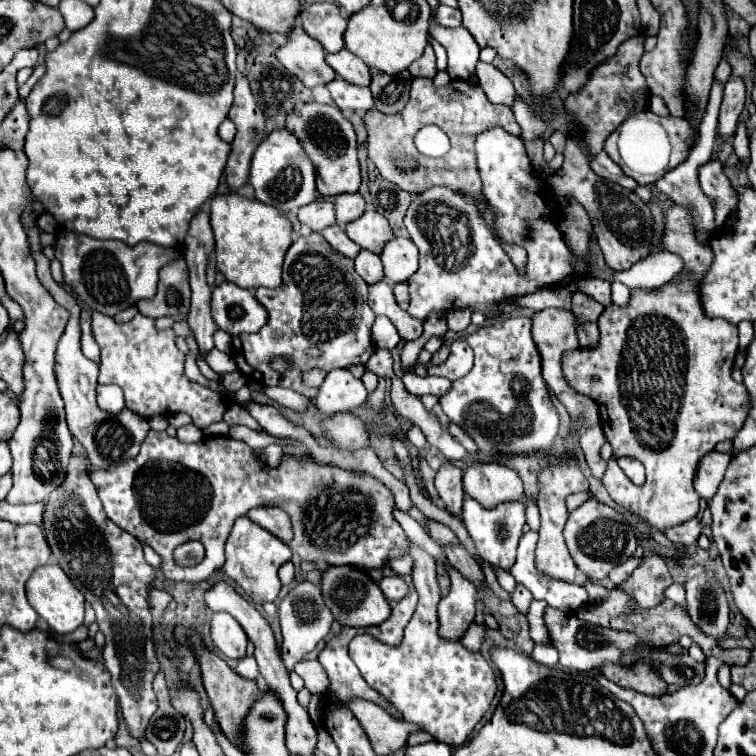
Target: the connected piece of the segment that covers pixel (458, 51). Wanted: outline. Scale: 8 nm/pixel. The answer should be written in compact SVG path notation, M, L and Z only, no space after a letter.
M430 24L430 36L448 52L448 74L452 80L474 80L480 48L470 34L462 36L462 28L438 28Z

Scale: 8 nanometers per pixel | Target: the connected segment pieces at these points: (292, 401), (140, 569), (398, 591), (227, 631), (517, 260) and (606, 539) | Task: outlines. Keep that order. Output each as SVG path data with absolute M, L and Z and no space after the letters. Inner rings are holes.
M264 386L262 390L264 390L264 394L268 398L272 398L278 404L284 404L288 408L294 408L298 412L302 412L306 408L306 404L308 404L308 398L304 398L302 394L296 394L292 390L286 390L286 388L268 388L268 386Z
M72 456L64 484L48 496L44 532L54 562L60 564L96 610L96 622L106 636L102 658L112 674L124 722L128 724L130 736L142 740L144 728L156 712L152 680L160 670L152 640L152 618L148 612L148 588L154 580L154 568L144 560L142 544L108 520L96 488L88 478L92 466L82 462L88 460Z
M400 576L382 578L382 580L378 582L378 586L380 586L380 590L384 592L384 596L386 596L388 600L392 600L392 602L398 602L398 600L402 600L402 598L408 594L408 586L406 586L406 582L404 582Z
M218 612L212 616L210 636L212 636L212 642L216 644L216 648L222 650L224 656L234 658L234 660L242 660L246 656L248 636L230 614Z
M506 246L506 252L510 256L510 260L520 268L520 272L524 272L524 264L526 264L526 252L520 246Z
M586 500L582 506L578 506L574 512L570 512L568 522L564 526L564 538L568 552L576 566L590 578L590 580L602 580L608 576L608 572L628 560L636 552L636 538L630 520L626 514L618 514L618 510L596 502L596 500Z

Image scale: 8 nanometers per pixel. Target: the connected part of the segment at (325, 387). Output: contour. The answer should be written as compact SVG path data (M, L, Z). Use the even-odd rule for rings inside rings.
M332 370L326 374L320 392L316 396L316 404L320 412L342 412L354 408L366 400L368 392L360 378L356 378L350 370Z

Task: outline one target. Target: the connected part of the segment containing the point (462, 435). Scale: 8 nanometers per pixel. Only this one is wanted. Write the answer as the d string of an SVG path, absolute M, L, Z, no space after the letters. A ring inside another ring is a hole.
M450 424L450 426L448 426L448 432L450 432L450 434L452 434L452 438L454 438L454 440L458 440L458 442L468 450L468 452L474 452L474 450L476 450L476 444L470 440L470 436L468 436L460 426Z

